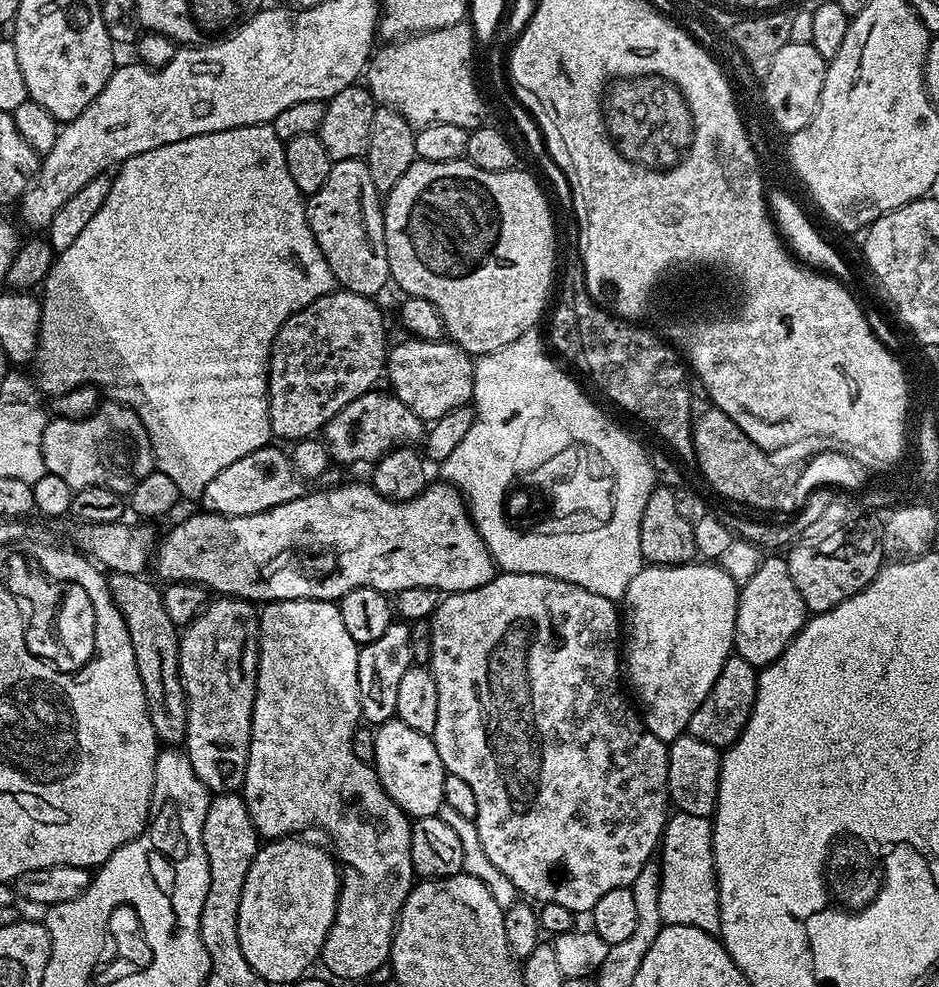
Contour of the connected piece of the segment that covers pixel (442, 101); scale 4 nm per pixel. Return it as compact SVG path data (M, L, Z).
M468 22L433 32L412 34L399 42L385 43L385 48L381 52L379 49L368 62L366 87L377 105L392 108L417 129L442 122L450 122L450 126L462 126L469 130L479 128L485 123L484 100L472 77L472 44L474 45L474 35L472 25Z

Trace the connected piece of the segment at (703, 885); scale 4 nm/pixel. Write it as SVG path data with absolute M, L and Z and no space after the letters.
M673 811L658 845L660 893L658 910L664 924L694 926L711 936L720 935L720 899L712 849L712 821L698 814Z

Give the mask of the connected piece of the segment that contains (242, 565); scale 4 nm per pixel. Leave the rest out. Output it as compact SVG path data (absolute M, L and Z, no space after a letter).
M447 482L429 483L422 494L406 501L387 500L382 494L378 494L371 483L364 484L340 484L337 488L328 488L325 492L312 492L294 498L290 502L282 502L282 506L274 506L262 514L246 514L245 516L223 516L203 510L197 511L197 516L188 516L181 524L176 524L159 541L154 552L154 569L161 576L161 581L187 580L193 584L203 586L205 589L213 588L216 594L223 594L233 598L247 600L249 602L271 602L273 600L330 600L339 602L350 590L359 588L373 588L385 594L395 594L422 586L423 588L435 588L441 594L465 592L474 590L478 586L486 586L492 577L497 575L498 569L488 548L484 545L483 538L468 511L468 505L458 488L452 487Z

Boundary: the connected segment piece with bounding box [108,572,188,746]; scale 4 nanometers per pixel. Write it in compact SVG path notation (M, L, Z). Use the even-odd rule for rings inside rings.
M114 572L108 576L108 589L113 607L120 612L134 646L135 662L143 684L143 693L146 694L148 713L156 731L156 739L168 746L180 746L183 745L188 725L188 705L180 678L179 631L166 613L161 589L145 578L142 574Z

